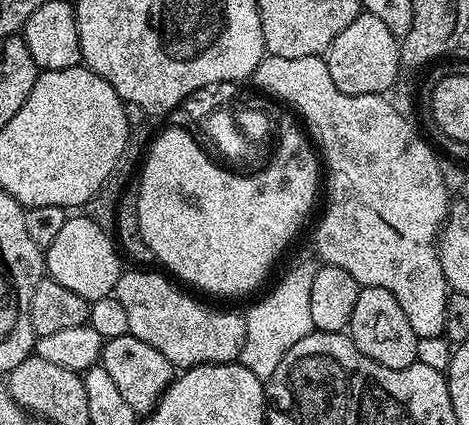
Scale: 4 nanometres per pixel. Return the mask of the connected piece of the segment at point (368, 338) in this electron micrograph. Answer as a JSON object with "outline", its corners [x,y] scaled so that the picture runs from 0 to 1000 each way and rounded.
{"outline":[[[778,673],[770,680],[763,715],[755,715],[755,734],[742,755],[738,784],[774,833],[789,838],[789,847],[814,856],[814,866],[855,871],[889,852],[891,798],[883,772],[874,772],[874,753],[866,753],[866,734],[849,725],[849,706],[840,706],[840,696],[823,687],[823,678]]]}

